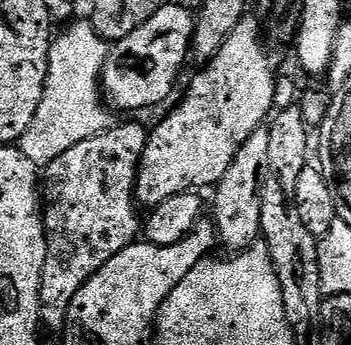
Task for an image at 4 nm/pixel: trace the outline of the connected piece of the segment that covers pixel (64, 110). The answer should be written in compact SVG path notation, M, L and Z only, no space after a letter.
M89 22L74 24L67 32L62 32L59 36L57 33L53 37L44 98L40 98L36 118L32 118L32 126L28 126L20 141L23 154L32 163L48 165L60 158L64 150L72 150L76 142L84 142L112 127L111 109L104 103L100 91L102 71L110 57L110 50L111 45L100 38L100 34L96 34Z

